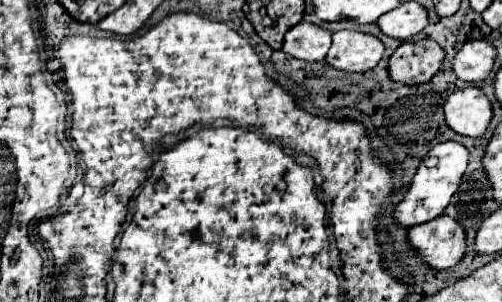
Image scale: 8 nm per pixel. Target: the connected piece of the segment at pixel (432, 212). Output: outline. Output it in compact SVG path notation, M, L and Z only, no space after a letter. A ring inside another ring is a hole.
M446 141L446 143L440 143L434 149L430 149L424 155L422 163L418 165L416 175L408 187L408 193L392 211L392 219L400 227L410 229L414 225L432 221L434 217L442 215L442 211L450 203L450 197L456 193L456 189L460 185L460 179L462 179L462 173L466 171L466 165L468 165L468 151L464 145L460 145L456 141Z

